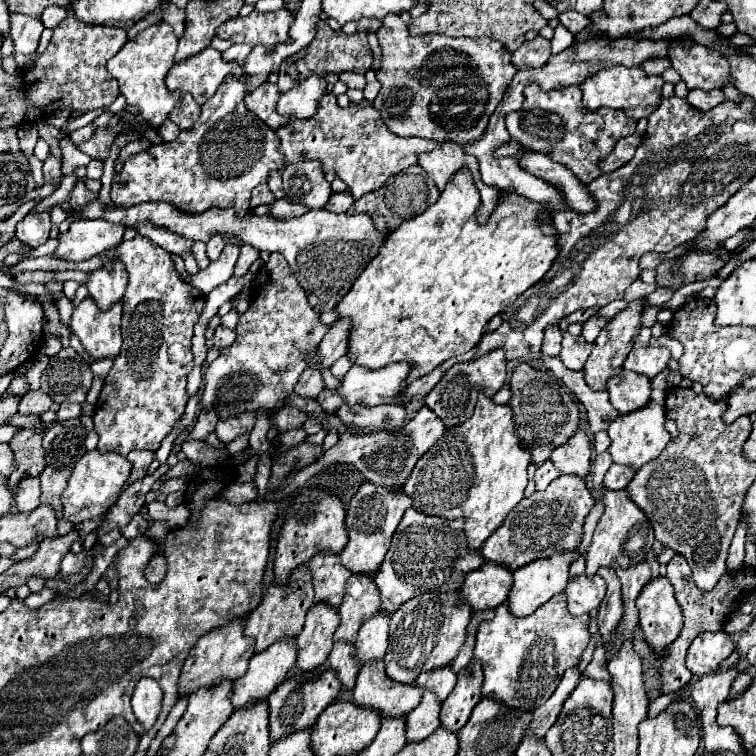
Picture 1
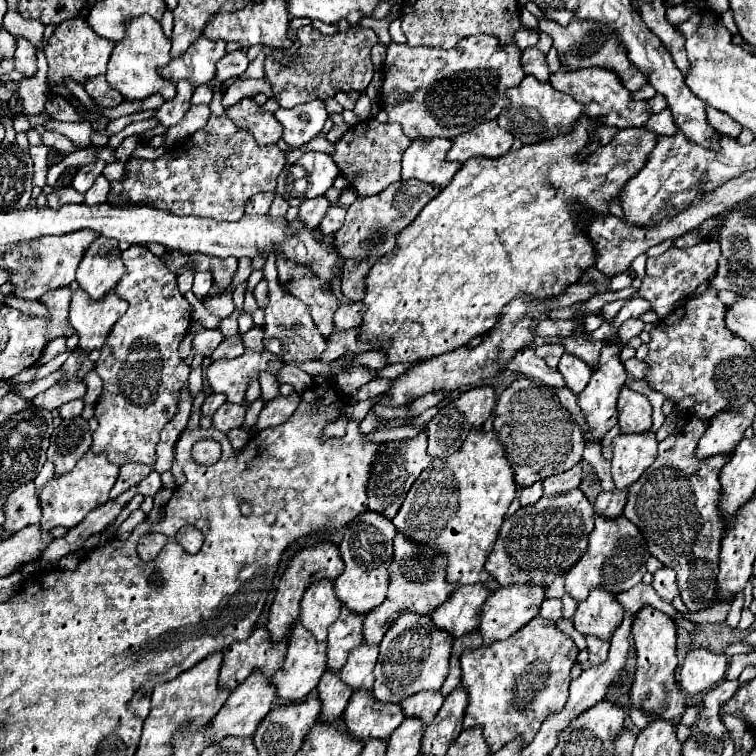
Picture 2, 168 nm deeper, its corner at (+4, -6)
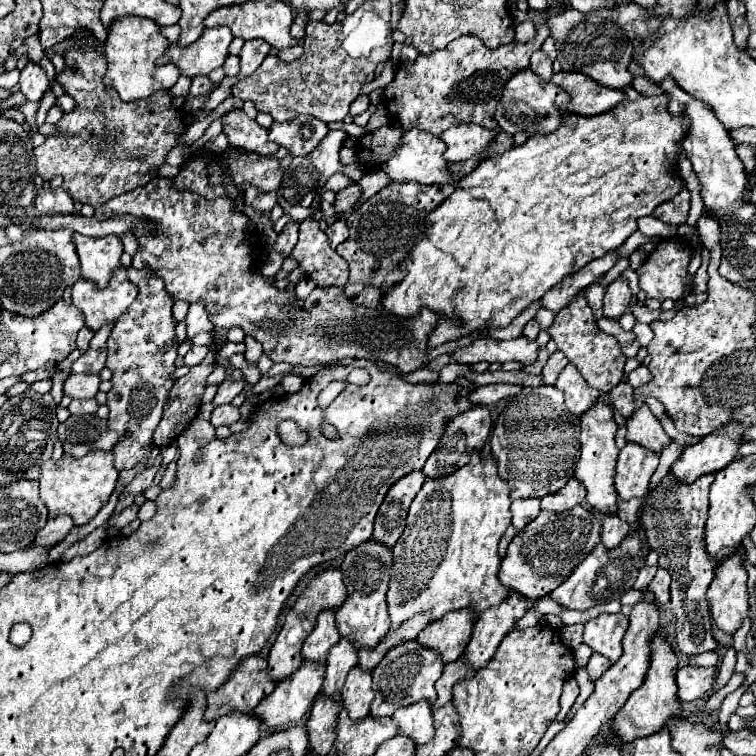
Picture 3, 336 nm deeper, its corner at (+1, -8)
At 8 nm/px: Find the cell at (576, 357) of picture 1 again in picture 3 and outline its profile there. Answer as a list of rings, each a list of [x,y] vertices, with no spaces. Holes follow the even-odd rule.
[[[571,363],[559,373],[555,387],[565,393],[565,405],[573,415],[583,415],[597,399],[597,391],[589,387],[579,369]]]

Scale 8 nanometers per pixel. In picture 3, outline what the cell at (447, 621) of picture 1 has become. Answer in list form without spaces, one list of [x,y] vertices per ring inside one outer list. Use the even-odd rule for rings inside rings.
[[[409,639],[407,643],[399,643],[387,655],[383,661],[373,669],[373,691],[375,699],[371,703],[371,715],[373,717],[391,717],[395,709],[411,705],[421,699],[429,699],[431,703],[437,699],[435,681],[443,673],[443,659],[435,655],[435,651],[427,651],[427,647],[419,647],[417,639]]]

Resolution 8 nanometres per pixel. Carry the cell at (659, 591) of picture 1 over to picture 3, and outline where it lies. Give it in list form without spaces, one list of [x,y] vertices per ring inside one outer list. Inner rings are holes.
[[[657,633],[651,639],[651,665],[649,671],[645,675],[645,681],[639,689],[635,689],[625,707],[619,709],[619,713],[615,715],[615,733],[621,737],[621,741],[633,741],[639,737],[647,737],[653,735],[657,731],[661,731],[669,719],[681,719],[681,701],[677,697],[677,687],[675,687],[675,675],[679,669],[679,659],[675,655],[675,651],[671,649],[669,641]]]

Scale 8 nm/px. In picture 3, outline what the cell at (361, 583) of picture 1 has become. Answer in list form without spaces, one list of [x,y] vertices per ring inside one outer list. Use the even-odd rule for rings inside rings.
[[[339,639],[335,647],[331,647],[329,657],[327,657],[327,671],[325,671],[325,681],[323,681],[323,695],[329,695],[333,699],[339,699],[339,691],[347,679],[349,669],[353,669],[359,663],[355,647],[347,643],[347,639]]]

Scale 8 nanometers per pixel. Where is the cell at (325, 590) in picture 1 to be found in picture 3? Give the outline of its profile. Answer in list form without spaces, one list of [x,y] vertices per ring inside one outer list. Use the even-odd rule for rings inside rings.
[[[323,609],[317,617],[315,629],[307,635],[303,643],[303,657],[311,661],[325,663],[329,649],[339,641],[339,631],[335,631],[335,611]]]

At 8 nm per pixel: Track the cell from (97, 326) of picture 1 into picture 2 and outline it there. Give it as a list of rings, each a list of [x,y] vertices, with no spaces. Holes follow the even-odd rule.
[[[76,289],[70,301],[70,323],[80,337],[80,347],[86,351],[100,349],[104,337],[126,309],[128,303],[116,291],[106,293],[102,299],[92,299],[86,291]]]

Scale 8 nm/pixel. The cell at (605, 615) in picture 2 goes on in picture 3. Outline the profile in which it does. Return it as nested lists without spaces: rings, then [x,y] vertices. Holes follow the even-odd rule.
[[[601,613],[599,617],[585,623],[583,643],[587,643],[595,653],[601,653],[611,659],[611,663],[615,663],[623,653],[623,637],[627,627],[629,619],[623,613]]]

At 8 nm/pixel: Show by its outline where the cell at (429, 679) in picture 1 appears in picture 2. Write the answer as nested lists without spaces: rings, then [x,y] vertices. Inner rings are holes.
[[[424,691],[424,693],[416,693],[408,699],[404,699],[400,703],[402,711],[406,717],[418,717],[424,727],[434,719],[434,715],[438,713],[438,709],[444,703],[444,695],[442,693],[432,693],[432,691]]]

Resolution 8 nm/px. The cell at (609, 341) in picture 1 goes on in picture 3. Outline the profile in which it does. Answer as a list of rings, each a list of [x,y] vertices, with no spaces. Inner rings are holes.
[[[599,391],[599,399],[595,401],[595,407],[591,411],[585,411],[581,417],[581,459],[575,467],[575,477],[585,485],[587,489],[587,501],[591,507],[595,507],[601,513],[615,511],[615,485],[613,485],[613,475],[615,475],[615,461],[617,461],[617,445],[615,445],[615,433],[617,433],[617,423],[613,421],[613,405],[609,399],[609,393]]]

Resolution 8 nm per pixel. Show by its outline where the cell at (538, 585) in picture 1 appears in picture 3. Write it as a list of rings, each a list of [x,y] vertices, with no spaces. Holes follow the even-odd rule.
[[[509,591],[507,599],[499,607],[489,607],[479,615],[471,641],[463,653],[463,659],[473,669],[485,667],[495,655],[503,637],[517,627],[517,621],[527,613],[527,599],[515,591]]]

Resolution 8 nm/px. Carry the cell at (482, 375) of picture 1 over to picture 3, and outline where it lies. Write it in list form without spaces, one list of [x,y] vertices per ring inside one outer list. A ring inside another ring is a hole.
[[[473,405],[469,411],[457,415],[451,423],[447,423],[441,439],[439,439],[439,447],[435,447],[435,451],[429,455],[429,459],[425,461],[423,465],[423,471],[427,477],[443,477],[443,475],[449,475],[451,471],[463,467],[469,457],[471,457],[471,451],[473,449],[481,449],[491,433],[491,413],[487,407],[483,405]]]

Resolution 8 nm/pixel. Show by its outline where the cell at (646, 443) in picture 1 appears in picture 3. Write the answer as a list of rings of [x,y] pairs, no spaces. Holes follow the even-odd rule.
[[[627,443],[617,457],[615,489],[621,499],[643,497],[649,489],[649,479],[659,465],[659,455],[639,447],[637,443]]]

